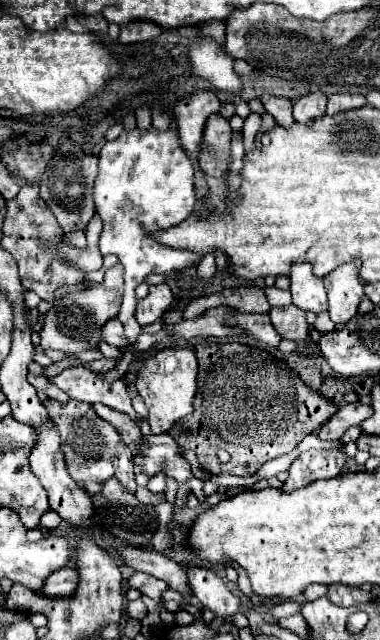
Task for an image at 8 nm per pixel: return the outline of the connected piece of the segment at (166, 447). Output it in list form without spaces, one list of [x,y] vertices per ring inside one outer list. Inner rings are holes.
[[[152,434],[146,438],[150,448],[136,456],[134,458],[134,464],[142,466],[142,470],[148,474],[148,476],[154,476],[154,474],[166,474],[166,476],[172,476],[176,482],[186,482],[192,490],[192,494],[196,494],[198,502],[210,510],[212,504],[206,502],[206,496],[202,492],[202,486],[204,482],[194,478],[192,470],[190,470],[190,464],[188,460],[184,458],[184,452],[182,448],[176,444],[176,440],[170,436],[170,434]]]

